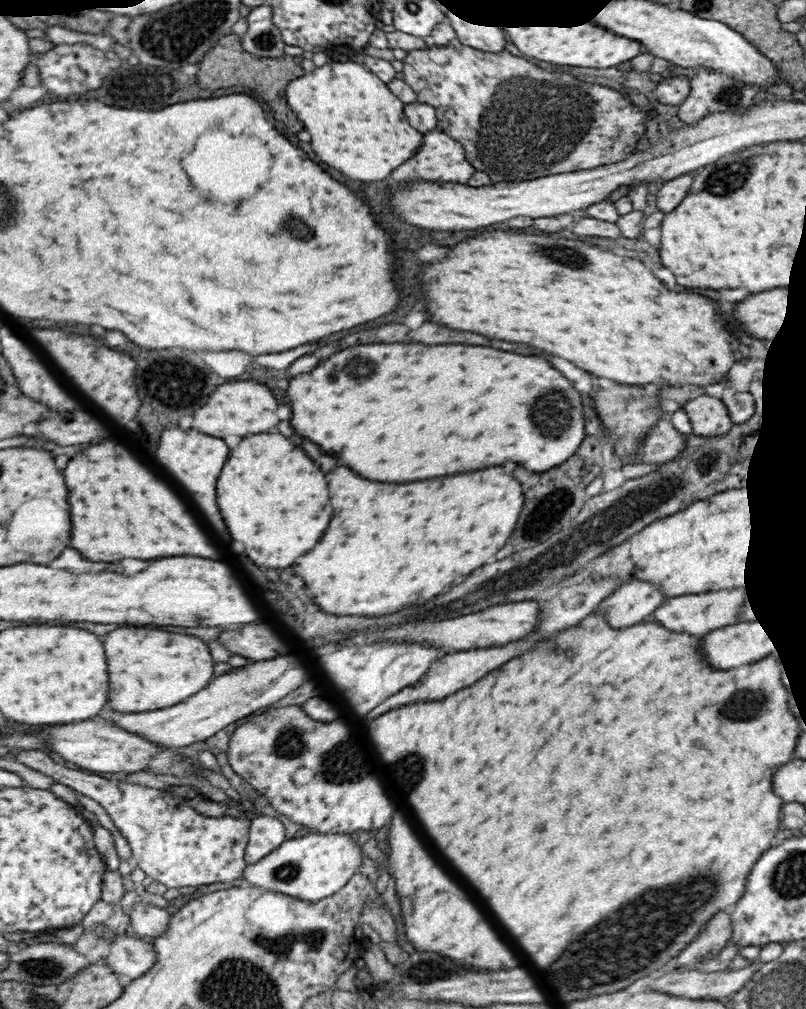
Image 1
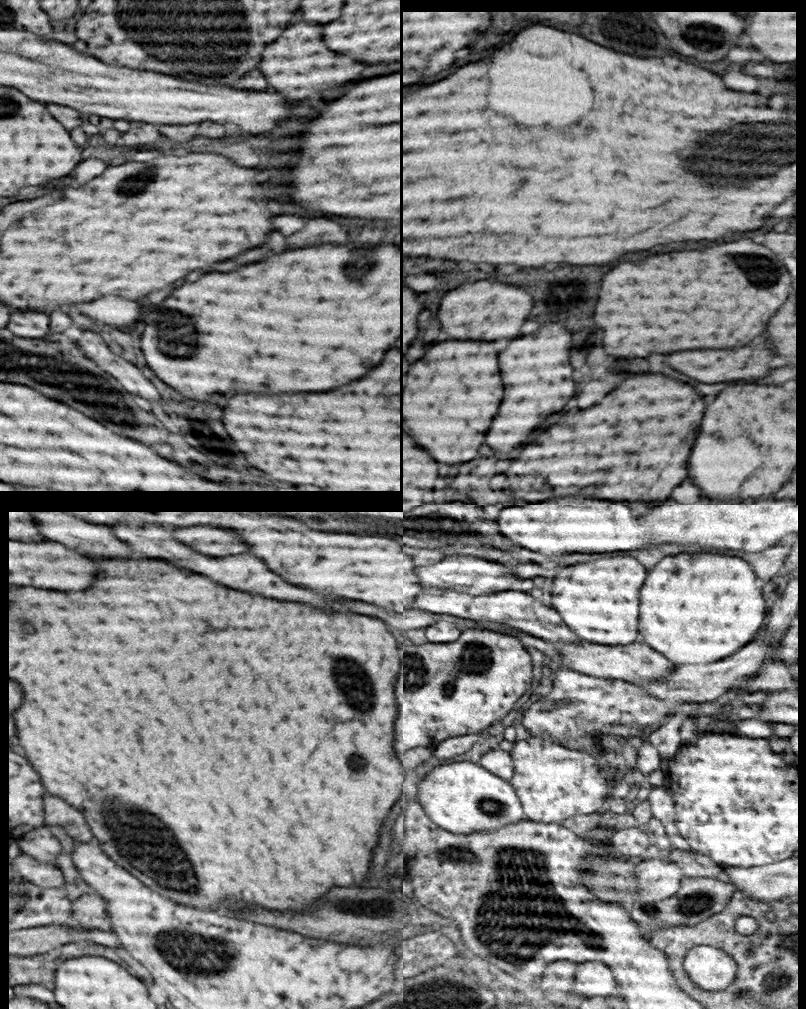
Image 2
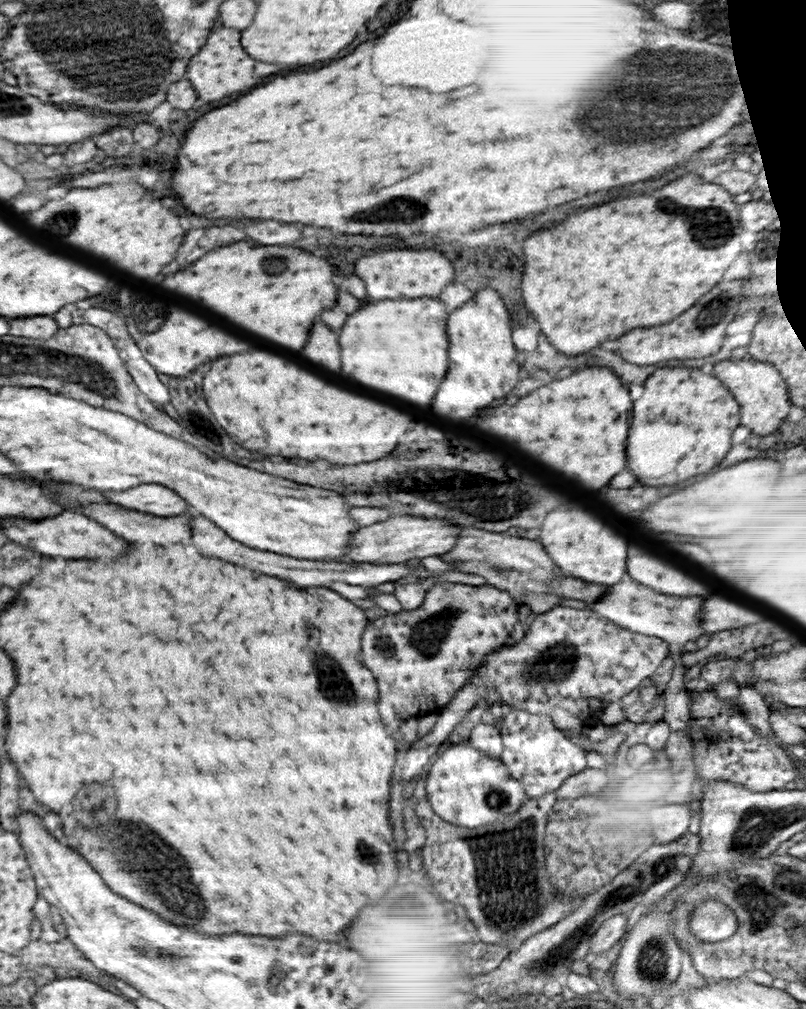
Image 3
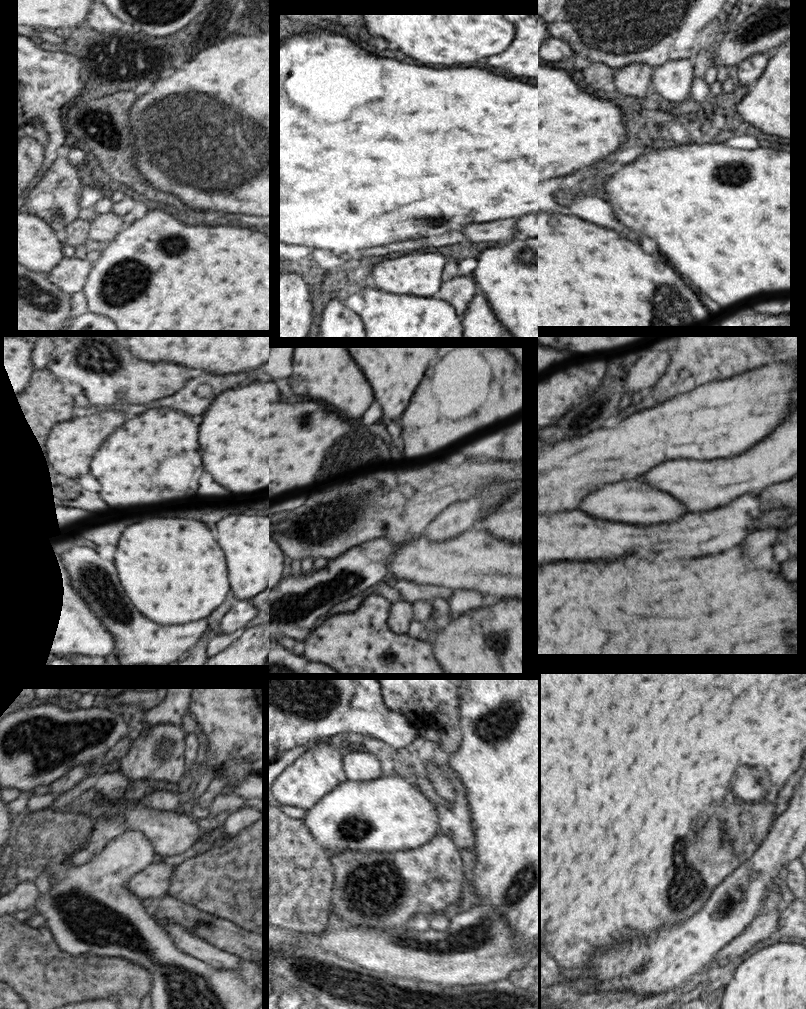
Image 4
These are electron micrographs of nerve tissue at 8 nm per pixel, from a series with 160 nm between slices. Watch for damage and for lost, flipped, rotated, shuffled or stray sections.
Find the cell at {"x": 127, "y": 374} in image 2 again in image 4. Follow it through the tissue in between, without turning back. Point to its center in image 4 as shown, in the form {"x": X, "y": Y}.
{"x": 645, "y": 371}

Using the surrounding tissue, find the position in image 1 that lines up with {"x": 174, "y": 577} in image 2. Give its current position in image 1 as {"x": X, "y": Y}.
{"x": 572, "y": 660}

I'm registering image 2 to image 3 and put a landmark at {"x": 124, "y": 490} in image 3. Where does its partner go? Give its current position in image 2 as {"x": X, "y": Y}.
{"x": 144, "y": 528}

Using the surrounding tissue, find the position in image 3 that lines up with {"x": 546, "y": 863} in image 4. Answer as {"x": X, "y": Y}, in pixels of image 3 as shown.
{"x": 363, "y": 859}

